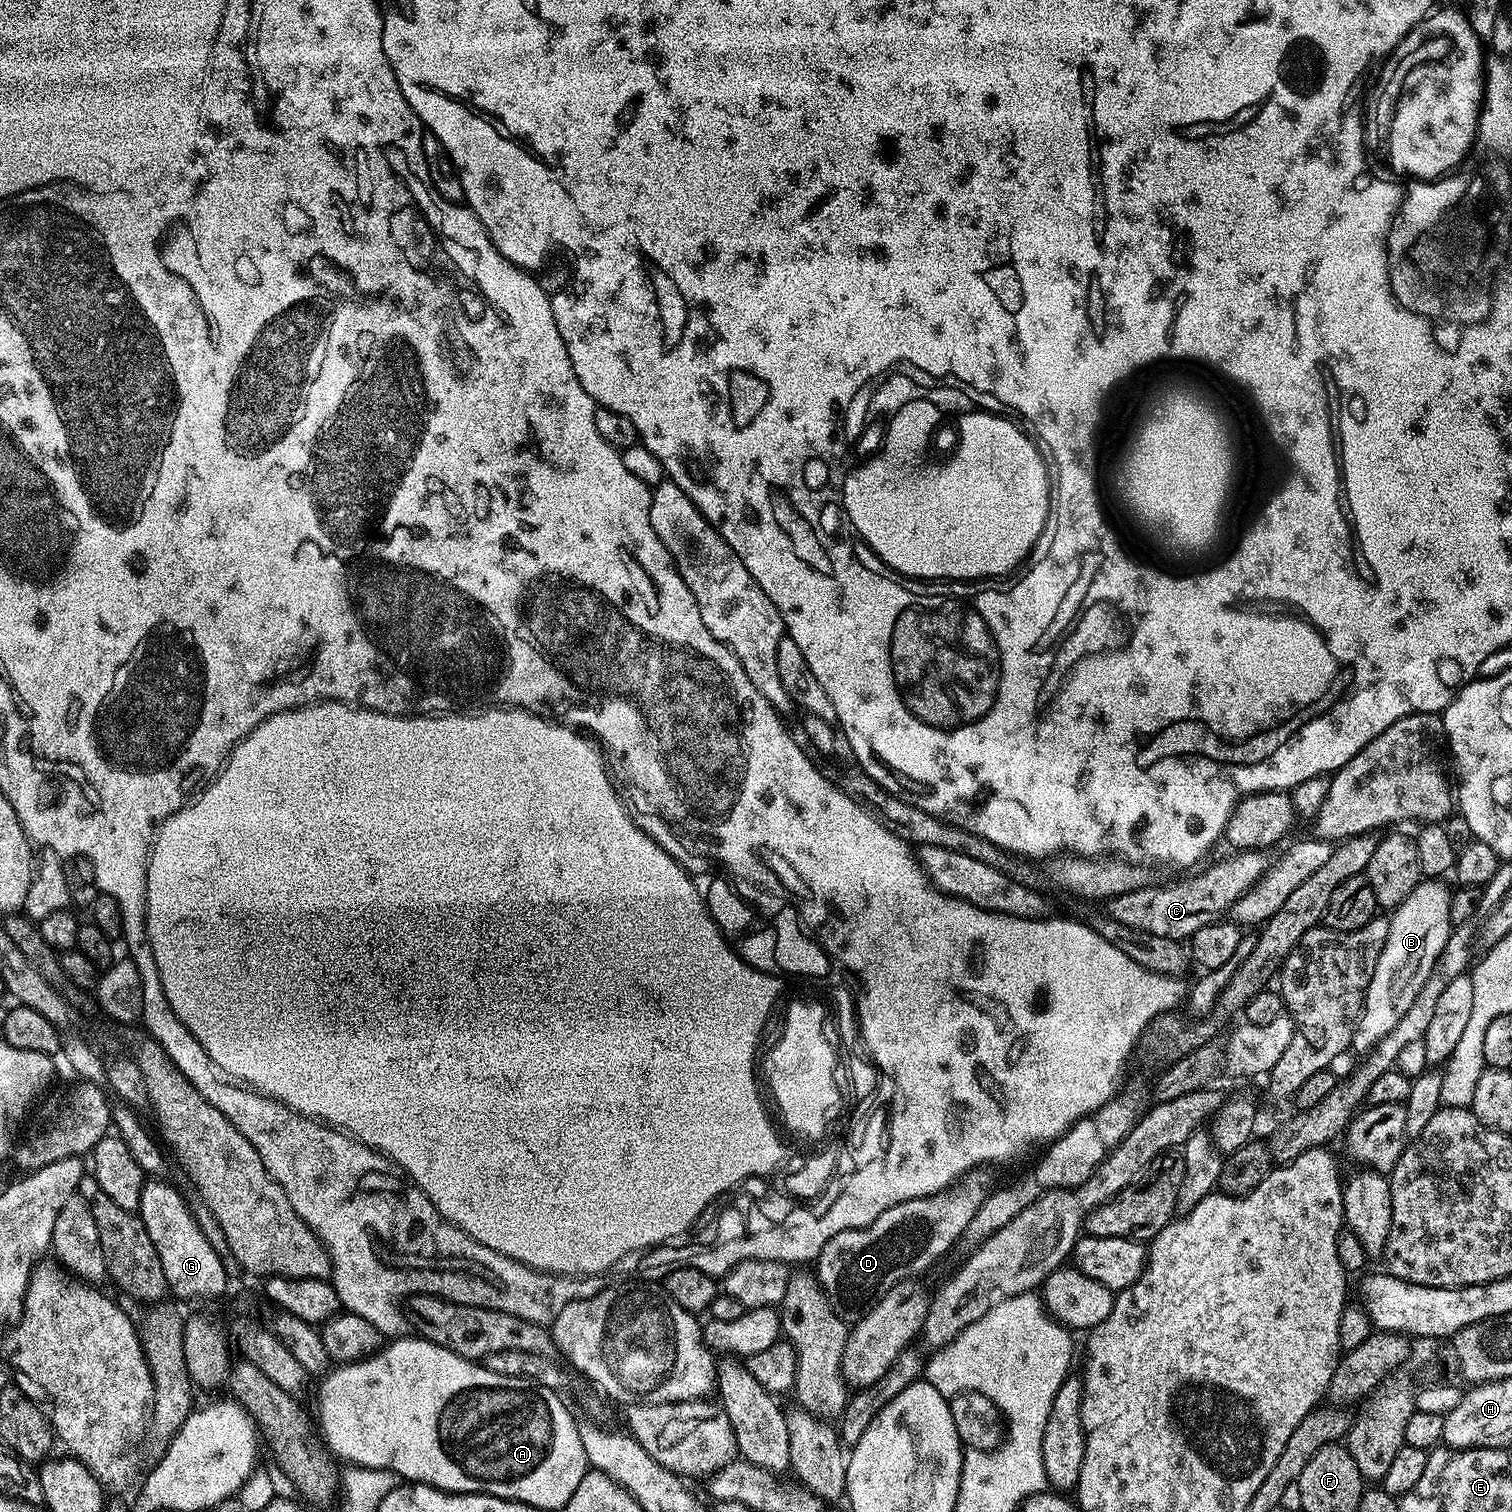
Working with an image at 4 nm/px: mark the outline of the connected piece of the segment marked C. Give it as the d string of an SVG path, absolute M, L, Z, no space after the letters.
M1240 850L1232 855L1236 856L1228 856L1206 872L1180 880L1177 884L1164 884L1161 888L1129 887L1128 891L1107 901L1106 913L1110 919L1132 927L1134 931L1187 941L1195 932L1202 930L1202 926L1217 923L1221 919L1220 914L1253 888L1270 866L1270 860L1264 857L1267 855L1260 850Z

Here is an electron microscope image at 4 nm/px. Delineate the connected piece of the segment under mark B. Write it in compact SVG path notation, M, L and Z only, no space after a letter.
M1423 879L1389 915L1386 944L1378 956L1374 977L1364 995L1364 1009L1352 1035L1352 1048L1367 1050L1384 1038L1406 1014L1430 976L1454 925L1450 922L1451 889L1441 879Z

